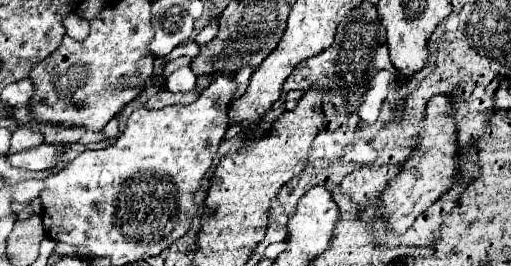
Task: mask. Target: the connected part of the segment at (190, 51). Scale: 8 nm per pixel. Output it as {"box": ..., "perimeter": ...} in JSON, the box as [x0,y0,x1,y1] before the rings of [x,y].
{"box":[164,42,199,62],"perimeter":[[[189,42],[188,44],[174,48],[174,50],[172,50],[168,56],[165,56],[164,59],[166,62],[170,62],[180,56],[189,56],[191,59],[194,59],[198,54],[199,45],[196,42]]]}

